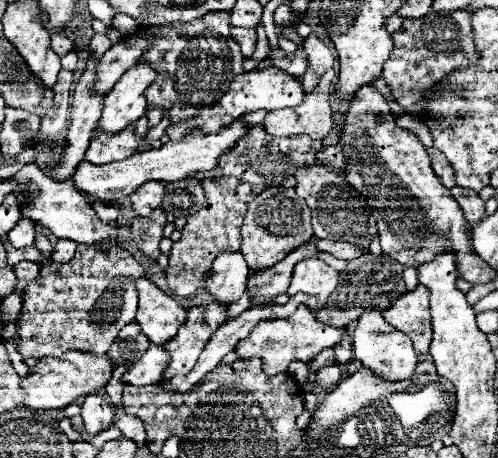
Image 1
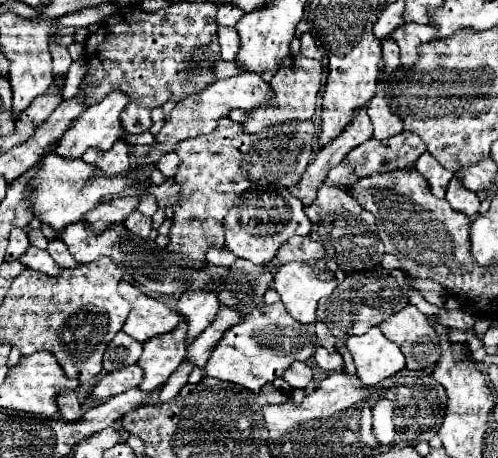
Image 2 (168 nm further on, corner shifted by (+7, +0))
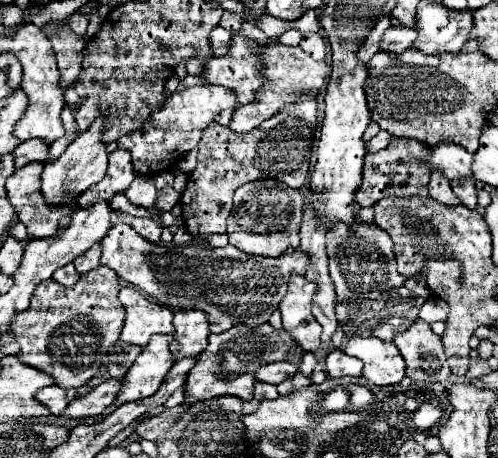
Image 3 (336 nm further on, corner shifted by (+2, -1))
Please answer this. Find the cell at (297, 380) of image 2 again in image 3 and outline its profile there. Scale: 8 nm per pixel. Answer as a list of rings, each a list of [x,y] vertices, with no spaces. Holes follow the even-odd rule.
[[[274,362],[268,366],[262,366],[256,370],[258,380],[268,382],[268,384],[280,384],[288,378],[292,378],[298,372],[298,368],[292,362]]]

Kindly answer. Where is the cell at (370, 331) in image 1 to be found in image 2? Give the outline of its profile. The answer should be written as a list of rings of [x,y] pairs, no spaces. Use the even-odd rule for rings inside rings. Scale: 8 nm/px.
[[[371,327],[365,335],[349,337],[345,347],[353,355],[357,377],[369,387],[405,369],[401,349],[389,341],[379,327]]]

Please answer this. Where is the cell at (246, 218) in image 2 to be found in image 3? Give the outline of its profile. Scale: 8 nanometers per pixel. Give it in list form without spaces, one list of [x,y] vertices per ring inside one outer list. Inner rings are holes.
[[[254,180],[246,186],[240,186],[234,194],[234,206],[226,222],[230,244],[248,254],[260,256],[278,256],[288,246],[300,246],[300,218],[304,202],[298,190],[278,184],[276,180]]]

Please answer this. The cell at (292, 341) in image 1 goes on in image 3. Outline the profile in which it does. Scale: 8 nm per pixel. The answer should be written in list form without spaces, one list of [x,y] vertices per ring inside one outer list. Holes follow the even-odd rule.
[[[264,322],[260,326],[248,326],[248,324],[238,324],[232,326],[226,332],[220,334],[210,334],[208,338],[208,348],[200,354],[196,366],[190,370],[188,380],[186,380],[186,404],[196,402],[196,400],[208,400],[214,396],[224,396],[232,394],[244,400],[254,398],[254,386],[256,386],[256,374],[250,368],[256,368],[258,362],[268,364],[268,362],[282,362],[288,360],[288,348],[298,344],[284,328],[276,330],[270,322]]]

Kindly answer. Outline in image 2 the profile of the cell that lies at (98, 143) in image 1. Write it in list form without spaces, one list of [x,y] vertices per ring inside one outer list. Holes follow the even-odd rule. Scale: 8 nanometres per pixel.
[[[117,141],[113,149],[101,153],[99,149],[89,149],[83,159],[91,163],[97,173],[105,173],[105,177],[115,177],[121,173],[127,173],[131,169],[131,159],[129,159],[129,149],[125,141]]]

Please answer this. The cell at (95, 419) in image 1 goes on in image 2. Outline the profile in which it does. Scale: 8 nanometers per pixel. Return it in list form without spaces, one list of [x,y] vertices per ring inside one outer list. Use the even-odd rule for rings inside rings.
[[[65,391],[57,395],[57,407],[59,407],[59,415],[65,421],[77,421],[81,419],[81,403],[75,395],[75,391]]]

